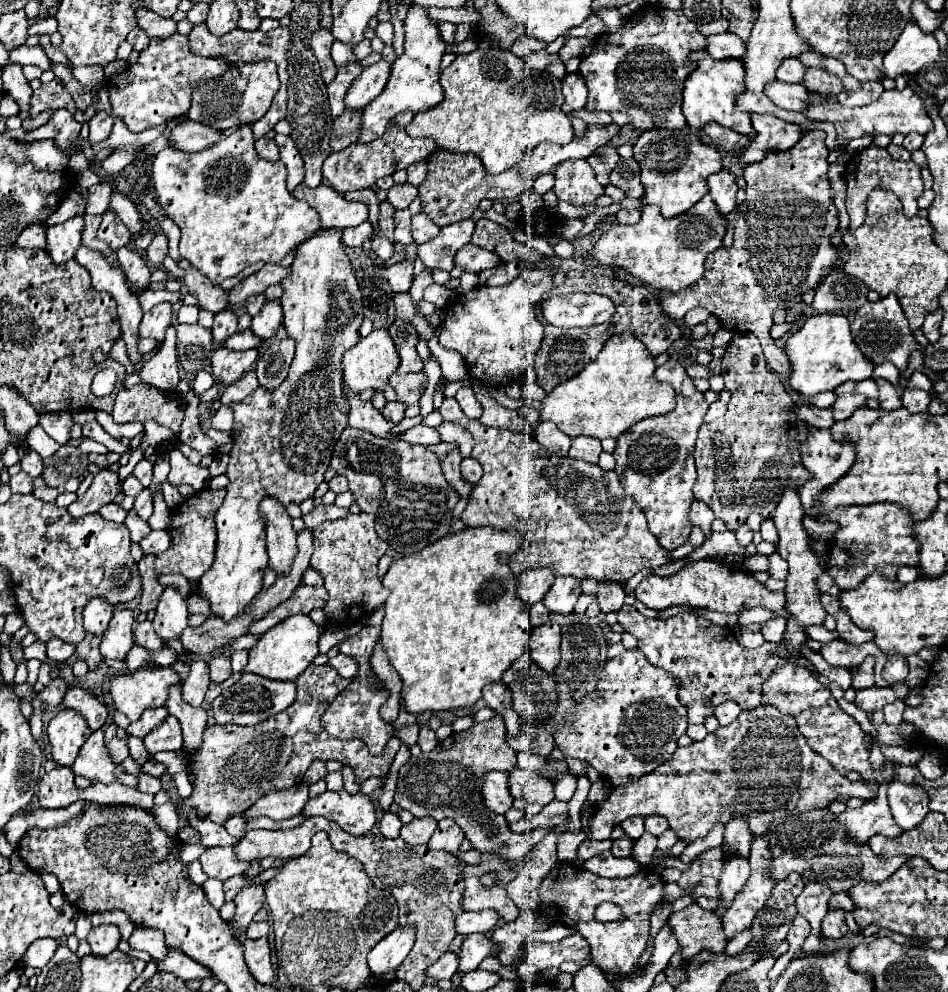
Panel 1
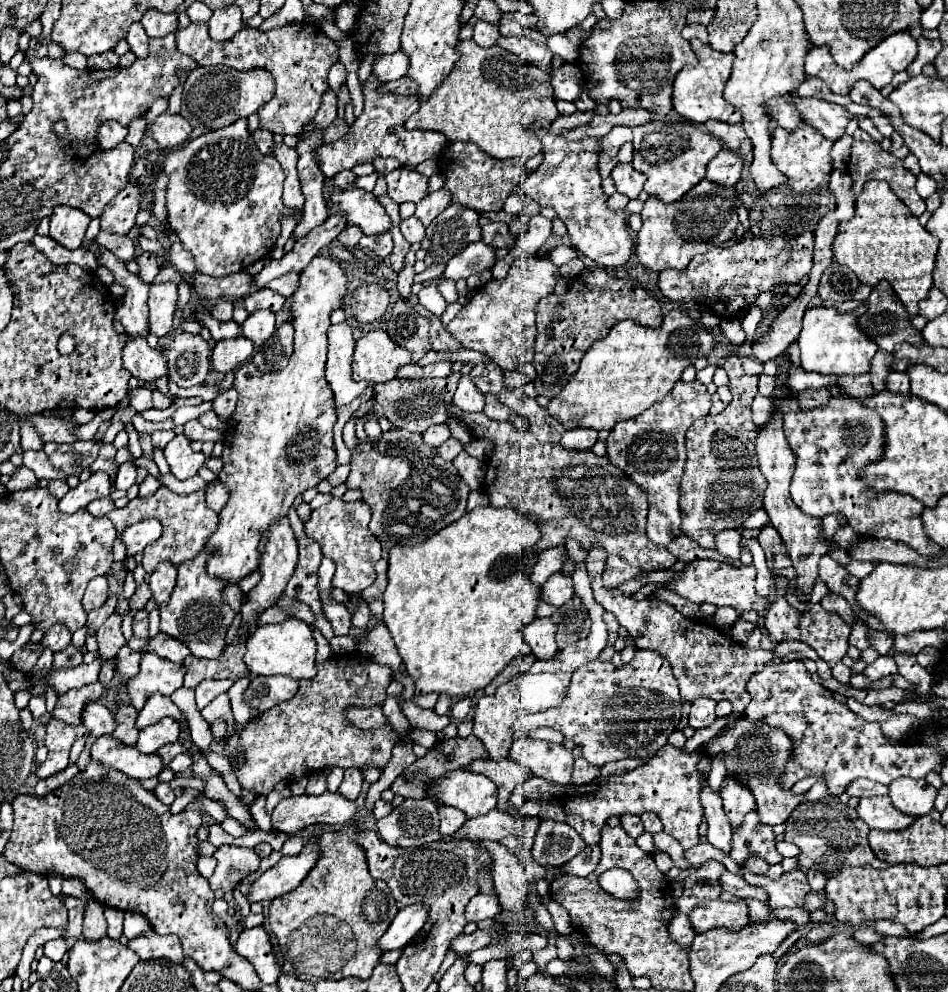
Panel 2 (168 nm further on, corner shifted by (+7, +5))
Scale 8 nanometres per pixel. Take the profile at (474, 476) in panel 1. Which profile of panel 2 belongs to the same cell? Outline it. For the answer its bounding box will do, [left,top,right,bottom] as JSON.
[452,450,486,490]

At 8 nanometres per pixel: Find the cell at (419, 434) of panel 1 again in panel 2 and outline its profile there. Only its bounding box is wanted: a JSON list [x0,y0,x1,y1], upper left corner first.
[424,424,450,448]

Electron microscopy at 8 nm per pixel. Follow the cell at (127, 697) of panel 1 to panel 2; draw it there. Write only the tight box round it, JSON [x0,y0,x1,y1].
[128,654,186,710]

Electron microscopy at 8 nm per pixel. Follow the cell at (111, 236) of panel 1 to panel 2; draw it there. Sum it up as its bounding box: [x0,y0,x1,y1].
[100,182,140,234]

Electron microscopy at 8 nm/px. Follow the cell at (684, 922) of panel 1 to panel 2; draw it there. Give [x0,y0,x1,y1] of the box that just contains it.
[690,898,750,934]

